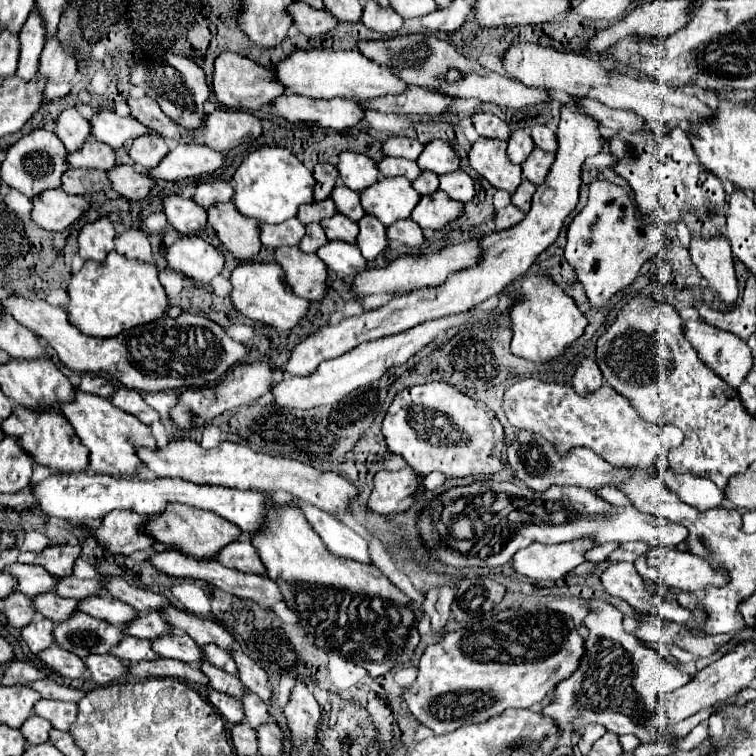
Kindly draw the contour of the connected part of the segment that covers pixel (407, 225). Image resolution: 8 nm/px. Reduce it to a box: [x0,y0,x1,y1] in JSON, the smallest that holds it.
[388,219,424,247]

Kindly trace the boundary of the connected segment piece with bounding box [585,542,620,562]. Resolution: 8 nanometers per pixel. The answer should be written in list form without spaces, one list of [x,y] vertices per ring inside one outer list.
[[[610,542],[602,546],[594,547],[585,555],[585,559],[591,562],[602,562],[607,559],[608,555],[619,547],[619,543]]]

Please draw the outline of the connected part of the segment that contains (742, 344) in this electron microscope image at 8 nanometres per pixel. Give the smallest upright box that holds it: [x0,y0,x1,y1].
[686,321,754,387]

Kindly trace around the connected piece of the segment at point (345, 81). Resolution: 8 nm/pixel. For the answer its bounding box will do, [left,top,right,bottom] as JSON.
[274,49,410,99]

